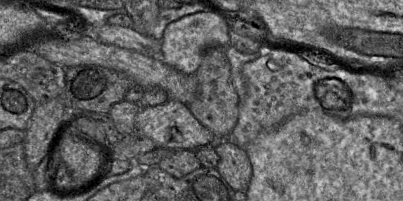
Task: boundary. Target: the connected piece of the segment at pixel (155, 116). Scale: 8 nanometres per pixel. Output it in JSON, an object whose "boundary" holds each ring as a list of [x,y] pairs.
{"boundary":[[[177,101],[151,107],[141,107],[135,117],[135,130],[151,139],[157,148],[170,150],[193,150],[210,145],[216,135],[203,126],[191,113],[188,106]]]}

